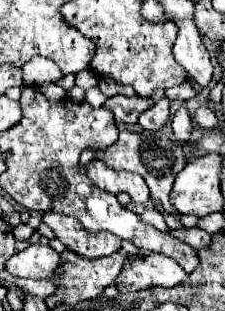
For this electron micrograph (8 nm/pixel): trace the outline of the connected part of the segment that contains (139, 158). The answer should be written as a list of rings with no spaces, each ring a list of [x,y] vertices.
[[[120,132],[120,138],[118,138],[116,144],[112,144],[106,150],[96,150],[96,152],[110,168],[114,168],[118,172],[124,170],[124,172],[140,174],[146,180],[148,188],[150,188],[152,202],[158,202],[166,214],[172,214],[174,218],[180,216],[180,214],[174,214],[174,206],[170,204],[170,190],[172,190],[174,178],[186,166],[186,156],[184,156],[180,146],[176,146],[176,144],[172,144],[168,140],[168,136],[164,136],[164,134],[150,134],[150,132],[144,132],[144,134]]]

